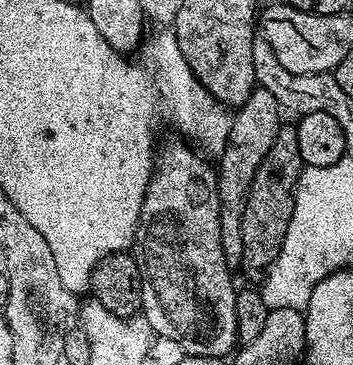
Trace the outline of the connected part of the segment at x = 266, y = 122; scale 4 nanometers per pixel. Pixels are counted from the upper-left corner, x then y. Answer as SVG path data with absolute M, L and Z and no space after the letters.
M256 87L246 103L234 110L227 145L217 157L221 251L225 253L227 264L232 267L239 267L243 264L241 223L245 215L245 203L251 190L253 175L257 175L257 167L261 167L261 159L269 155L269 147L273 147L273 139L277 137L277 131L281 127L279 112L281 112L279 101L273 99L269 91Z

